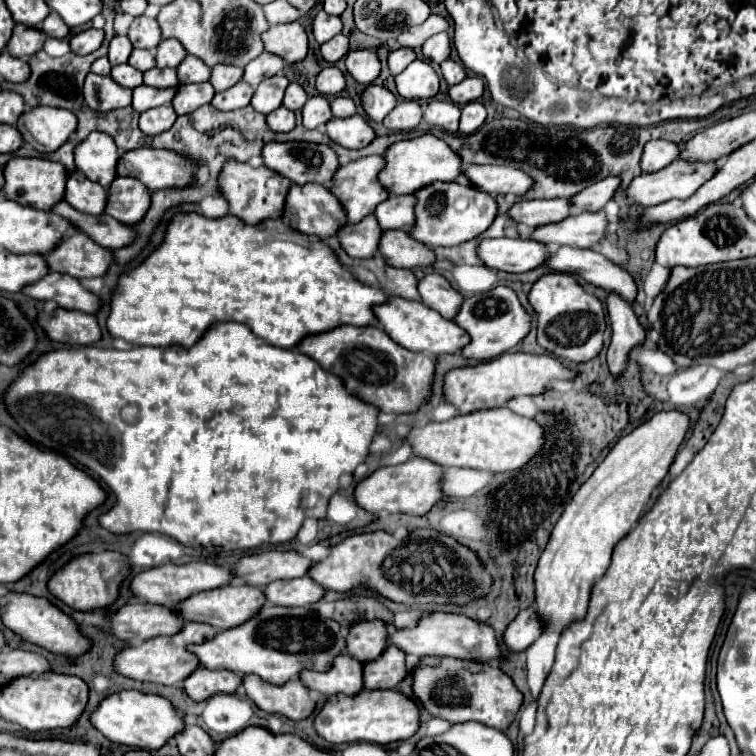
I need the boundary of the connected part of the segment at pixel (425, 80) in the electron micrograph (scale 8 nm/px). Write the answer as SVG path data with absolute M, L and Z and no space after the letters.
M421 60L409 64L397 78L397 92L409 100L423 100L433 98L439 92L439 76L437 72Z

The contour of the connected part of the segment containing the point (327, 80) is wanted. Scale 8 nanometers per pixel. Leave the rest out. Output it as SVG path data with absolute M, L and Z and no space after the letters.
M323 68L317 76L317 90L323 96L337 96L345 88L345 76L339 68Z

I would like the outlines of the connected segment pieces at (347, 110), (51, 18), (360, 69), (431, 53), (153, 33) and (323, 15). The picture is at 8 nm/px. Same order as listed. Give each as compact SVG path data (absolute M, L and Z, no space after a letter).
M339 96L339 98L335 98L331 102L331 110L333 110L335 118L349 118L349 116L353 116L357 112L355 102L351 98L343 98L343 96Z
M51 12L43 24L41 24L41 30L51 36L51 38L65 38L69 34L69 26L61 20L61 16L57 16L57 12Z
M355 50L345 58L345 66L349 74L361 84L373 84L381 74L381 62L371 50Z
M441 32L441 34L431 36L431 38L423 44L423 54L425 54L427 60L437 62L437 64L441 64L443 60L447 60L449 54L451 54L451 46L449 46L449 36L447 36L447 32Z
M137 16L129 26L129 40L133 48L155 50L161 42L161 30L159 30L157 20L147 18L147 16Z
M319 12L313 20L313 34L315 34L315 40L319 44L325 44L329 42L331 38L335 38L337 34L341 34L343 30L343 24L341 24L341 18L339 16L329 16L327 12Z

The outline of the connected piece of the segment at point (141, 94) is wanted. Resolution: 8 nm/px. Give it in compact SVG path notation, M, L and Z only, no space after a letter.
M139 86L133 90L133 108L137 112L147 112L151 108L163 106L163 104L171 104L173 96L177 94L177 88L151 88L151 86Z

